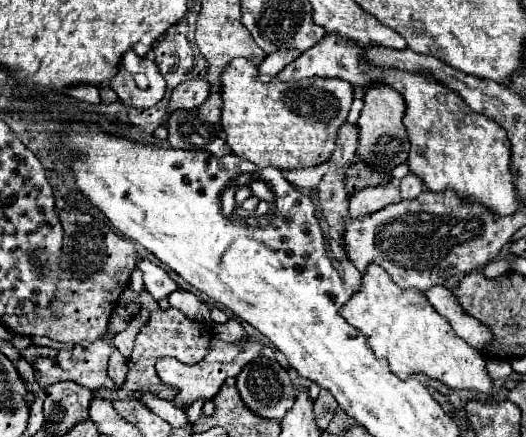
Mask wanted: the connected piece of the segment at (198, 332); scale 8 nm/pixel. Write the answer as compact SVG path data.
M141 291L139 295L139 303L141 307L149 307L149 321L143 323L143 327L139 329L137 337L135 337L135 349L131 353L131 357L127 359L127 365L129 365L129 373L127 373L127 379L121 385L118 390L99 389L93 393L94 398L108 399L111 401L116 400L133 400L134 391L145 389L156 395L161 399L167 399L171 401L175 391L171 387L165 387L161 383L161 379L157 377L155 373L155 363L165 357L165 355L189 355L189 363L197 363L201 361L205 355L207 355L207 349L209 349L209 341L213 337L213 331L207 327L207 325L201 325L193 319L189 319L187 315L183 315L179 309L161 309L155 299L147 293L147 291Z

